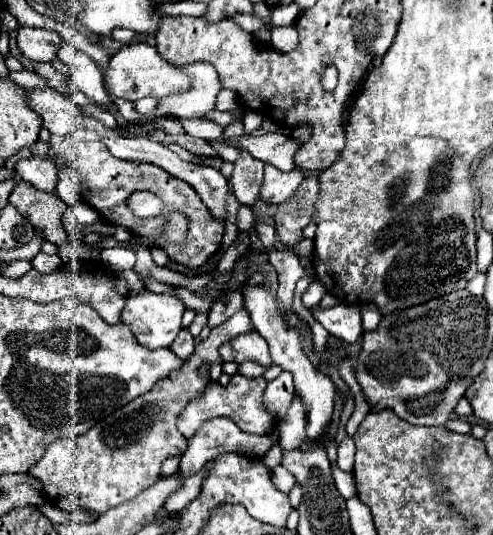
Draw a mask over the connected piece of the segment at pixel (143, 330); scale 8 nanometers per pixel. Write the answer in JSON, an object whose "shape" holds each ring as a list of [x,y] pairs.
{"shape":[[[145,290],[145,292],[139,292],[139,294],[127,298],[127,302],[121,310],[121,322],[131,328],[131,332],[135,334],[135,338],[141,346],[155,350],[155,348],[167,348],[175,340],[175,336],[181,330],[183,312],[185,312],[185,304],[179,298]]]}

